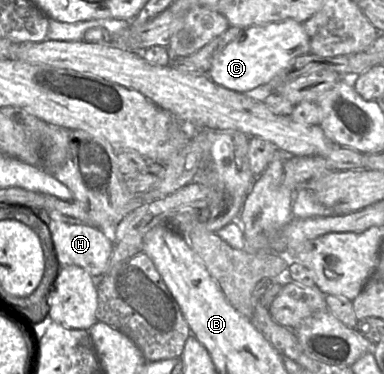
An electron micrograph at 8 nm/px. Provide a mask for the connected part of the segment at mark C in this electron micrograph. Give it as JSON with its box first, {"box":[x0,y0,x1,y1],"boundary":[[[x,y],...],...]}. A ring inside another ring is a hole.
{"box":[207,20,309,93],"boundary":[[[284,20],[250,26],[243,29],[213,59],[207,75],[219,86],[238,93],[245,93],[269,83],[274,77],[287,69],[297,57],[309,53],[309,38],[304,30],[303,23]]]}

